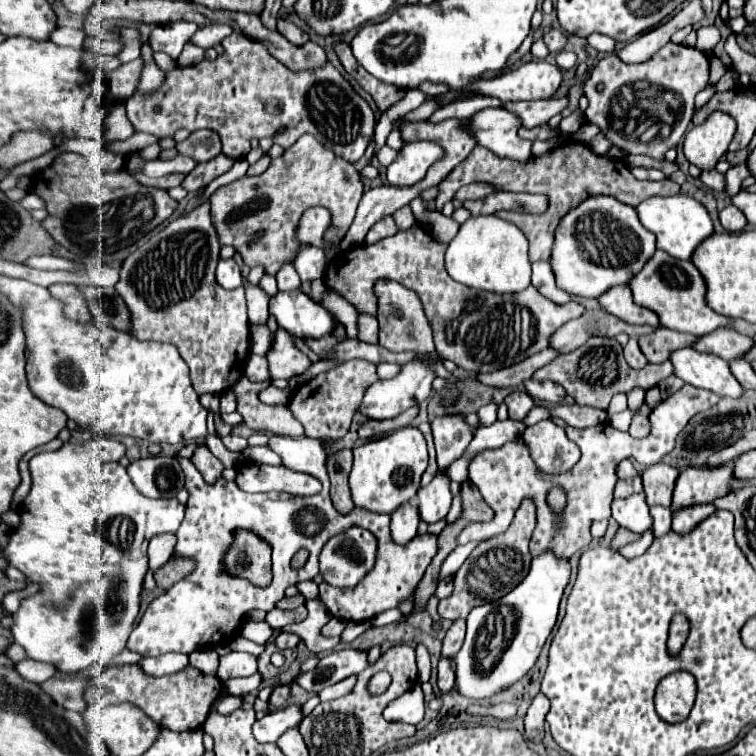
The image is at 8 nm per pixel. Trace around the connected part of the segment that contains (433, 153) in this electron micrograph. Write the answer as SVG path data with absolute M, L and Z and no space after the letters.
M432 141L404 143L394 163L388 167L388 183L410 187L424 179L426 171L444 157L444 149Z

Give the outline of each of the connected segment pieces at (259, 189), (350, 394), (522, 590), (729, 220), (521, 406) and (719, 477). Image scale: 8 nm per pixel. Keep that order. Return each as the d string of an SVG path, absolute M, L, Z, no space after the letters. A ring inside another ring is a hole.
M302 135L280 157L272 159L262 175L240 177L212 193L212 221L222 245L232 245L246 265L264 265L266 273L276 275L278 269L284 263L292 263L298 253L294 229L308 207L322 205L326 209L346 209L354 219L362 193L362 177L352 163L338 159L312 135Z
M350 359L344 363L338 363L334 369L328 369L316 375L314 379L310 379L306 385L300 385L298 389L294 389L286 407L304 425L308 437L340 439L348 433L356 407L360 407L360 399L364 397L364 391L374 381L378 381L374 363L368 363L364 359Z
M542 551L532 557L528 575L496 603L486 603L470 611L466 641L454 655L456 687L470 699L486 699L516 683L536 663L542 645L552 633L558 617L562 593L570 581L570 559L556 557L554 551ZM494 627L494 631L486 631Z
M728 205L728 207L724 207L724 209L720 211L720 223L722 223L722 227L724 227L726 231L732 231L732 233L742 231L742 229L746 229L746 225L748 225L744 213L742 213L738 207L734 207L734 205Z
M512 391L504 403L508 405L508 413L510 413L510 419L514 421L520 421L524 419L524 415L534 407L534 399L526 393L526 391Z
M688 467L680 471L674 487L672 509L682 509L694 503L712 503L730 491L732 469L720 467Z

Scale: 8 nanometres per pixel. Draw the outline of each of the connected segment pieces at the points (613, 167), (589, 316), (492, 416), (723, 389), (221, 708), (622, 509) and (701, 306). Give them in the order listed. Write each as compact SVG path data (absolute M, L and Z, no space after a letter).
M568 143L566 147L558 147L548 155L528 159L526 163L514 163L510 159L502 159L498 155L492 155L486 147L476 145L472 153L454 167L454 171L448 173L444 183L436 185L438 196L436 198L437 211L441 211L444 203L451 201L456 193L466 183L472 181L486 181L494 183L498 189L514 189L514 191L524 191L524 193L544 193L550 197L550 207L544 215L528 215L528 213L514 213L514 211L500 211L496 213L500 219L506 219L520 227L524 235L530 241L530 261L550 261L552 257L552 243L554 243L554 233L572 207L580 205L584 199L592 195L610 195L626 205L640 205L644 199L650 197L668 197L676 195L680 191L680 185L674 183L672 179L662 179L662 181L638 181L628 165L620 159L606 159L596 153L592 153L584 143Z
M604 309L598 311L586 311L584 315L564 323L564 327L558 327L552 333L552 339L548 343L548 347L552 347L554 351L568 353L574 351L576 347L584 345L588 337L592 335L602 335L602 337L616 337L618 333L628 333L628 335L644 335L654 331L652 327L638 327L638 325L628 325L624 321L620 321L618 317L610 315Z
M496 403L484 405L484 407L478 409L478 415L480 415L482 425L492 425L496 421L496 415L498 415L498 405Z
M686 347L674 351L670 355L670 361L674 365L674 375L678 375L688 385L708 389L720 397L730 399L740 399L744 393L744 389L732 375L728 361L716 355L698 353Z
M228 693L228 695L216 705L216 711L222 713L222 715L230 715L234 709L242 707L242 703L244 703L244 699L242 699L240 695L230 695L230 693Z
M636 493L626 499L614 499L612 517L620 527L626 527L634 533L644 533L652 527L652 515L644 493Z
M656 251L648 259L644 269L628 285L632 287L636 303L656 311L656 315L660 317L662 327L702 337L702 335L708 335L716 329L722 329L722 327L730 325L728 317L718 315L716 311L712 311L708 307L704 277L700 275L700 271L696 269L696 265L692 261L672 259L664 251Z

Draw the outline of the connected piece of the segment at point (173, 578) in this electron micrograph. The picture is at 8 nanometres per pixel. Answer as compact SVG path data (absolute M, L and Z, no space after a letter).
M170 559L160 571L156 571L154 579L160 589L170 589L176 581L180 581L184 575L188 575L194 569L194 563L188 559Z

